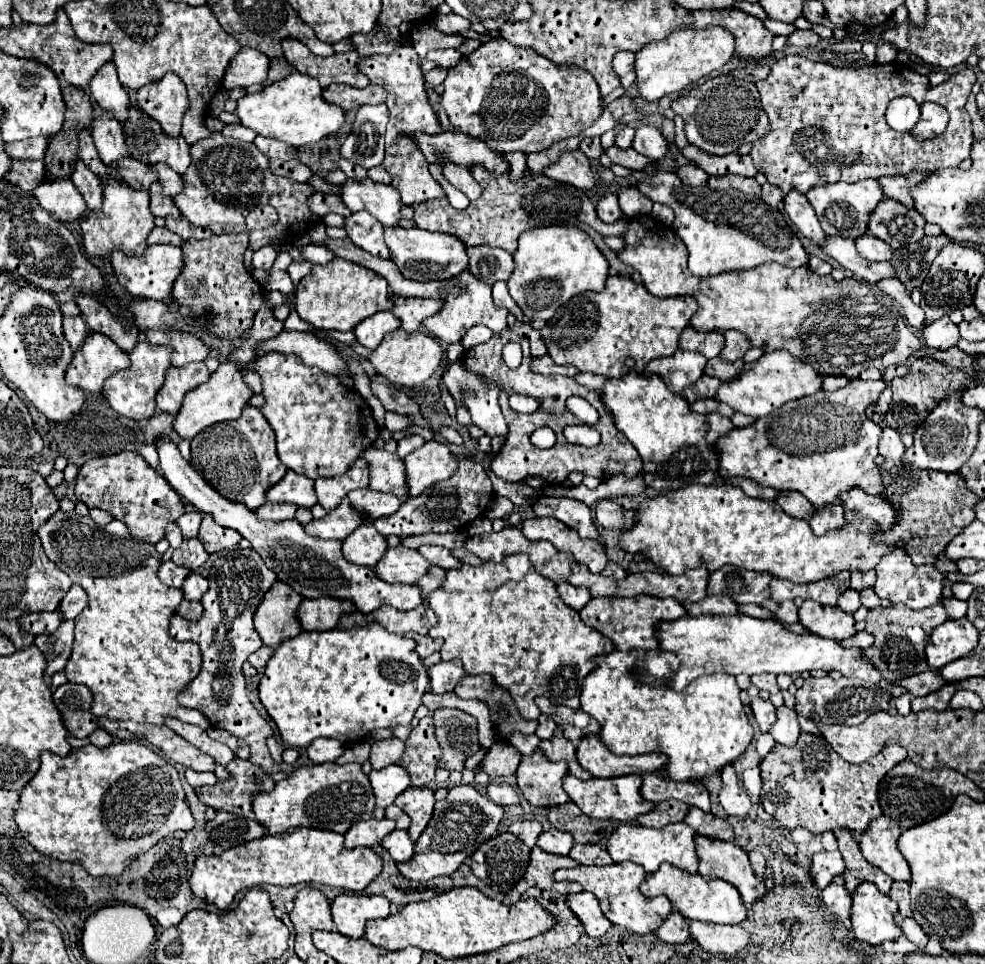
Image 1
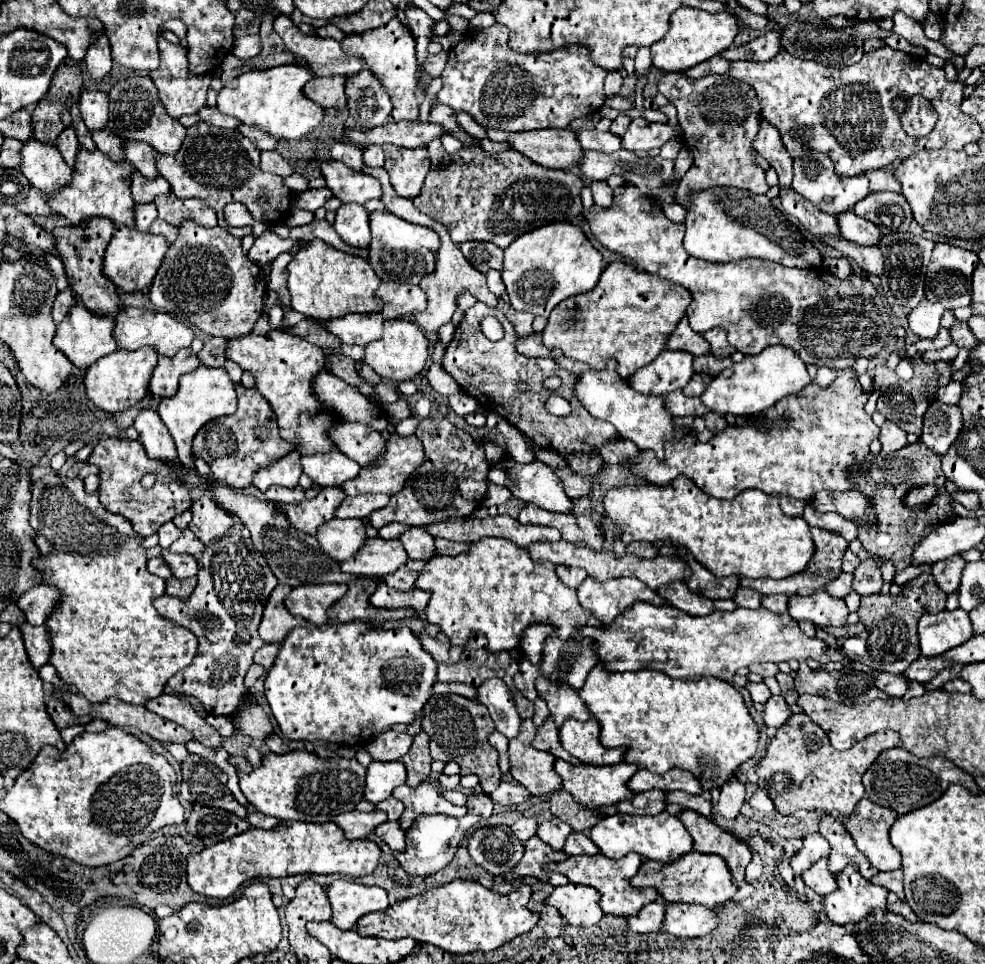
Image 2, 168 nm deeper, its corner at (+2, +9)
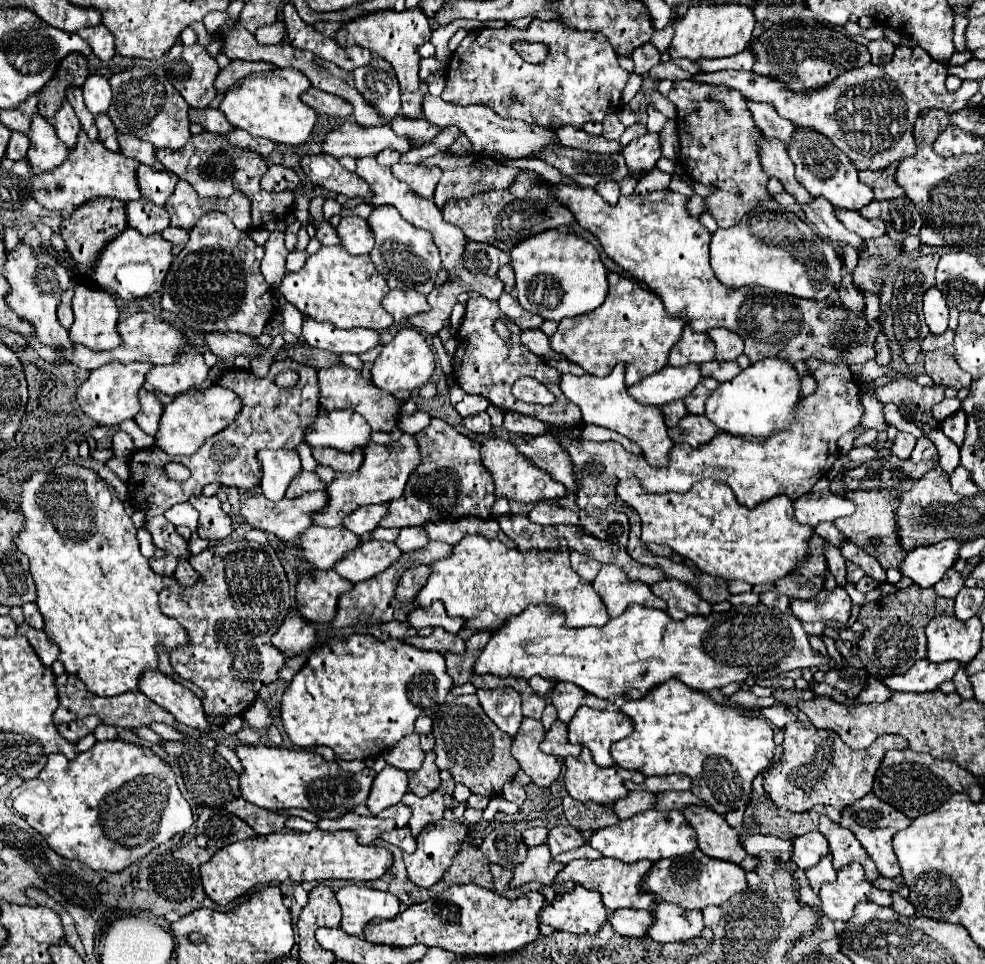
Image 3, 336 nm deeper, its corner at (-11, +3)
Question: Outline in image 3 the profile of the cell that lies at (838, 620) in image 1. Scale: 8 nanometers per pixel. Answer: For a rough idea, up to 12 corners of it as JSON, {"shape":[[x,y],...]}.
{"shape":[[845,588],[821,590],[811,600],[791,600],[801,622],[847,622]]}

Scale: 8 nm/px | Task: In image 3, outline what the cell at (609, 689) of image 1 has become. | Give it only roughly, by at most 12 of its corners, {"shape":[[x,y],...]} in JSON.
{"shape":[[663,682],[617,702],[611,746],[645,776],[687,774],[717,814],[749,804],[775,754],[759,716]]}

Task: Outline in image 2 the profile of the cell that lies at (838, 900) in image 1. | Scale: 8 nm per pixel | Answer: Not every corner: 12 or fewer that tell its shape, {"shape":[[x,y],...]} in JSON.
{"shape":[[818,860],[802,874],[806,886],[820,896],[838,888],[828,860]]}

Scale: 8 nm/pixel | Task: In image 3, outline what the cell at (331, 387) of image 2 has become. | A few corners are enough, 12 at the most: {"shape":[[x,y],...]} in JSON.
{"shape":[[349,366],[319,370],[321,408],[349,408],[373,430],[397,426],[401,402]]}

